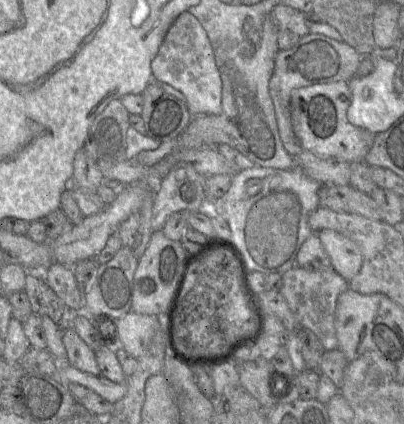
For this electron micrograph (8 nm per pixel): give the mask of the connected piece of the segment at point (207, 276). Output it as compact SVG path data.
M216 248L188 269L174 314L173 336L177 348L194 359L214 359L223 355L239 339L252 335L256 317L249 309L237 258L226 248Z

